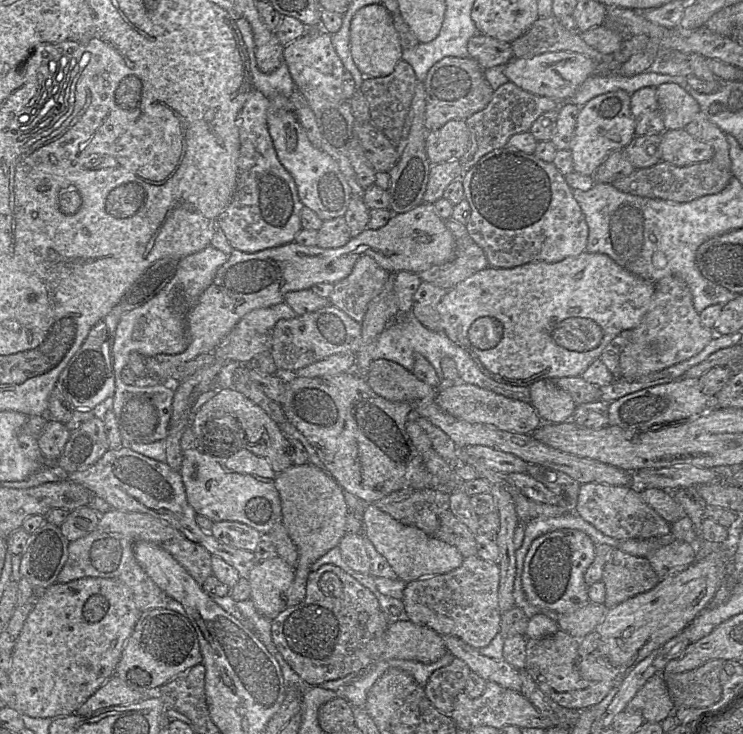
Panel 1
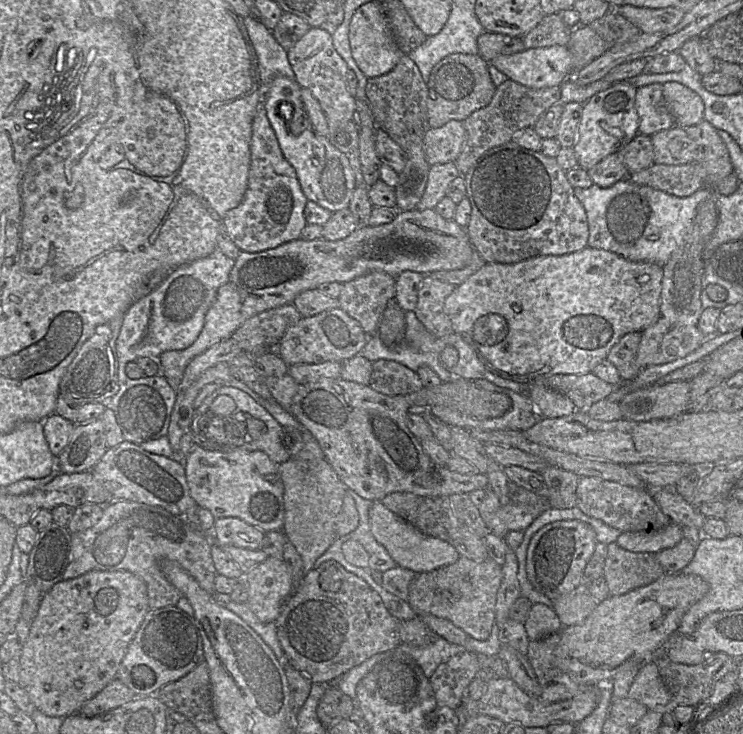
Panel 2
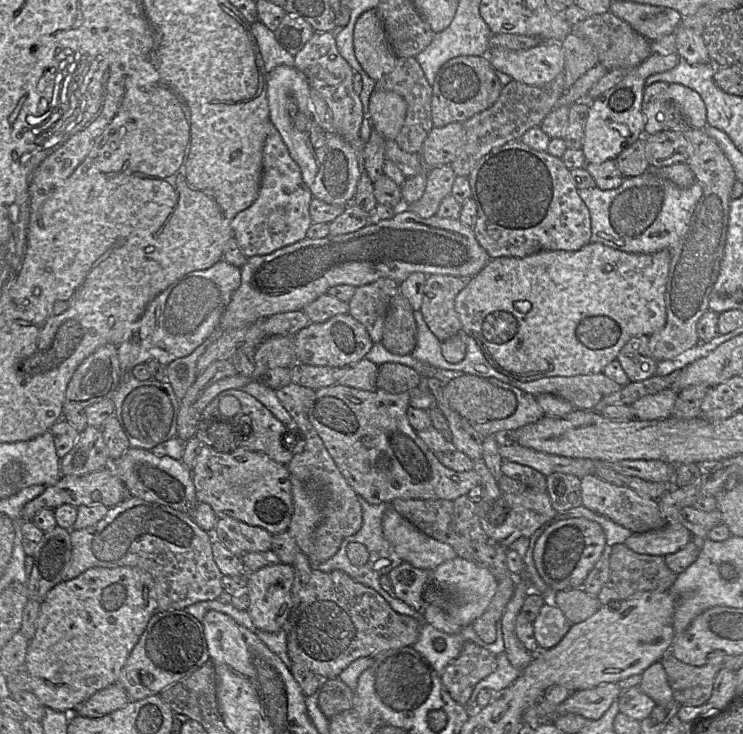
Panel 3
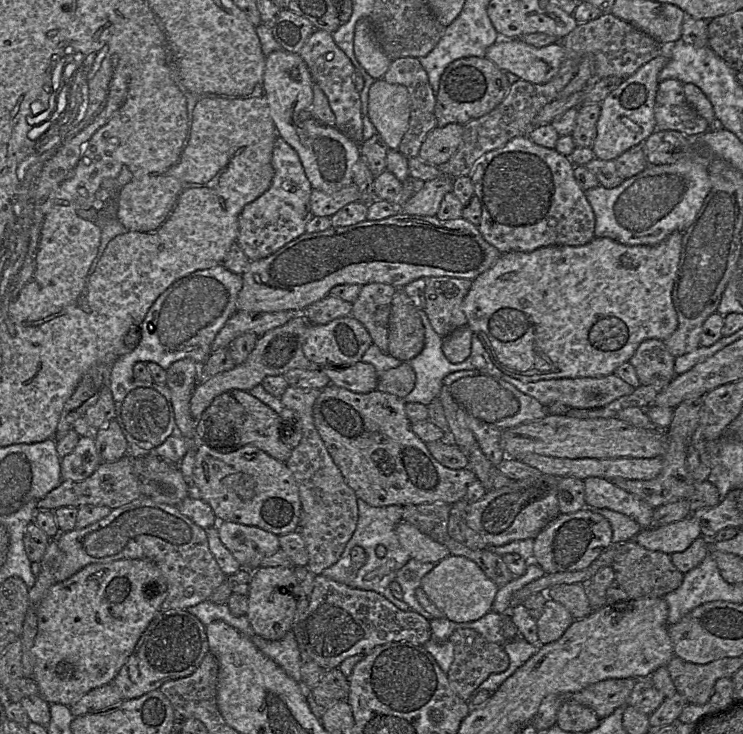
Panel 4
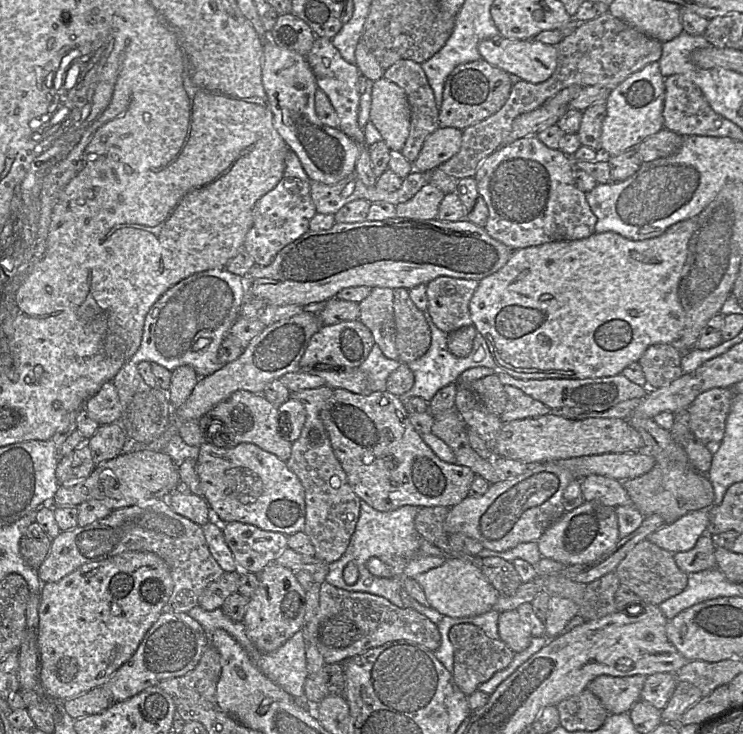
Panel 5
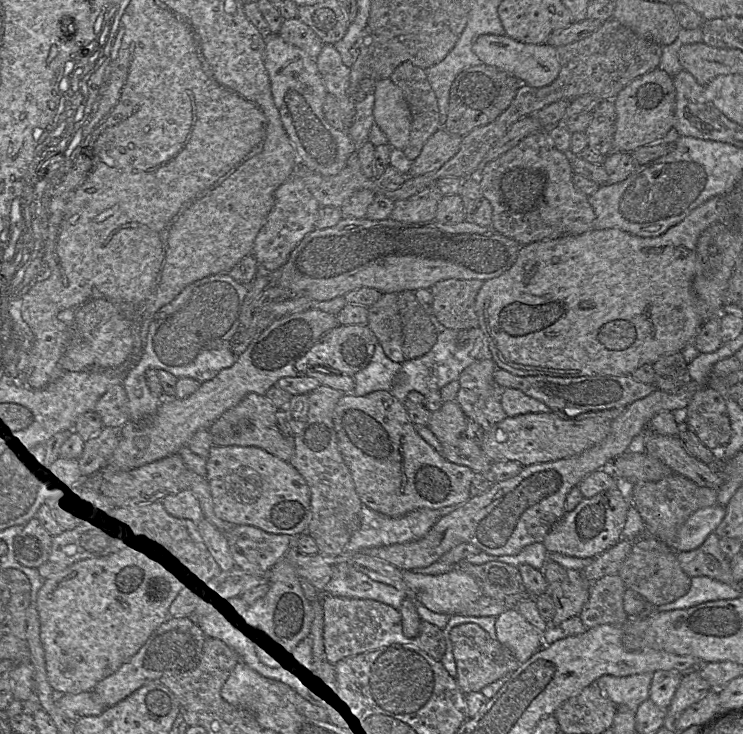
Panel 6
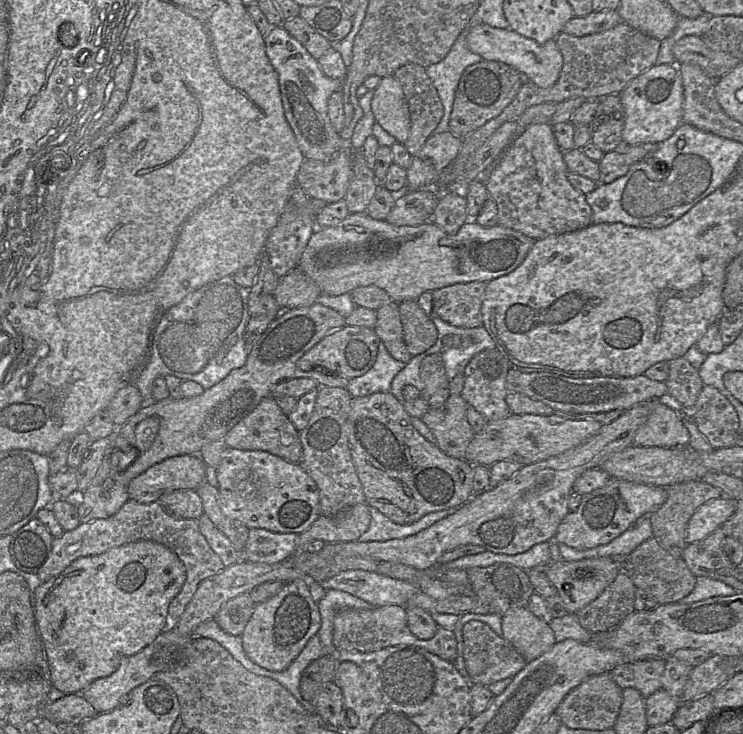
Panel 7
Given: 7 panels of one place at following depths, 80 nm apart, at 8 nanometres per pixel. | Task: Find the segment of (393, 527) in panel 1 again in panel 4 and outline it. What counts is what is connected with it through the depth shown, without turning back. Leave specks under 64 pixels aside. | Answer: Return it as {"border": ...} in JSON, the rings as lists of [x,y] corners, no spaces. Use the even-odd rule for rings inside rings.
{"border":[[[404,520],[398,523],[396,534],[401,546],[411,559],[423,563],[437,564],[450,555],[447,547],[436,542]]]}

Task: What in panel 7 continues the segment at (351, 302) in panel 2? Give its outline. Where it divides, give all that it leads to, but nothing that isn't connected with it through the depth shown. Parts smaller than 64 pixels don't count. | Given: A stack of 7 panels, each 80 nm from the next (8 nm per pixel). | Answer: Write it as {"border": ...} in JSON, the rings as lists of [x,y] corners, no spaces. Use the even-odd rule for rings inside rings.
{"border":[[[392,300],[377,309],[377,322],[373,330],[394,359],[407,363],[412,356],[404,342],[398,305],[399,303]]]}

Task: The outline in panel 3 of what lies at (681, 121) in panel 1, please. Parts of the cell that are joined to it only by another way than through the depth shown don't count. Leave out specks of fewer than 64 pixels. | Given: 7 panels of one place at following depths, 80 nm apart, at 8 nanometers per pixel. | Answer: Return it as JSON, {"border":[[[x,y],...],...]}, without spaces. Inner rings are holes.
{"border":[[[671,84],[669,94],[691,128],[709,126],[706,105],[697,92],[680,84]]]}

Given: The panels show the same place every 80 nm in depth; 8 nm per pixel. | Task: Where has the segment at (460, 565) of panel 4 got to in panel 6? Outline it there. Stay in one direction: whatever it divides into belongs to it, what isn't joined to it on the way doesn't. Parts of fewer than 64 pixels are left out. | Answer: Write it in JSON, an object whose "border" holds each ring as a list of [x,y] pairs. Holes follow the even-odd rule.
{"border":[[[457,567],[440,575],[403,571],[404,578],[416,591],[416,602],[439,614],[462,614],[483,595],[476,580]]]}

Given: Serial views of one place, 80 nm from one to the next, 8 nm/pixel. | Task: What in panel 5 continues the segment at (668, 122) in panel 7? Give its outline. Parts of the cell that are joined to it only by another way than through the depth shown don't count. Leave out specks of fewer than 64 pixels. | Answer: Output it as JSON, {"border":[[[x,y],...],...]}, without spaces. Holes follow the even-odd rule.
{"border":[[[653,62],[629,76],[611,91],[606,100],[607,113],[602,124],[599,155],[613,157],[628,149],[638,148],[643,141],[664,129],[664,82],[659,62]]]}

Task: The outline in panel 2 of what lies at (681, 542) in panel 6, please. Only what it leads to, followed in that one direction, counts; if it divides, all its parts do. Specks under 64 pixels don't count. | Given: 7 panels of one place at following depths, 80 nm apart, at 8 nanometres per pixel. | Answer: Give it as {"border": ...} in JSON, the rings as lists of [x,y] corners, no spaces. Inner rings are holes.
{"border":[[[669,523],[663,529],[623,532],[617,539],[617,543],[625,550],[636,553],[658,553],[664,549],[674,547],[683,539],[682,527]]]}

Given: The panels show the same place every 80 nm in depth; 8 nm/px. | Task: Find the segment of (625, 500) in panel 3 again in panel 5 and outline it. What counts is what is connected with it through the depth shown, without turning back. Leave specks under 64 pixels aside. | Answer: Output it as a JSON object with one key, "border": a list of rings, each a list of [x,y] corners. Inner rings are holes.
{"border":[[[590,474],[581,479],[585,501],[598,501],[607,506],[633,505],[622,481],[607,476]]]}

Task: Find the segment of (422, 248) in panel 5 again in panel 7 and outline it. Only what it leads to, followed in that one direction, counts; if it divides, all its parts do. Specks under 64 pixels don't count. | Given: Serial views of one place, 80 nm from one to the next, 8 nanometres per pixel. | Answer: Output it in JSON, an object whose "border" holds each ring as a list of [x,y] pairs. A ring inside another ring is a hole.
{"border":[[[366,212],[350,213],[335,226],[316,228],[299,260],[298,268],[317,284],[322,294],[337,296],[361,286],[375,285],[385,290],[393,301],[400,303],[405,300],[417,301],[426,291],[432,292],[452,284],[490,282],[509,274],[523,262],[535,241],[501,225],[482,227],[474,219],[464,223],[456,234],[448,234],[432,221],[417,226],[397,226],[386,220],[371,218]]]}

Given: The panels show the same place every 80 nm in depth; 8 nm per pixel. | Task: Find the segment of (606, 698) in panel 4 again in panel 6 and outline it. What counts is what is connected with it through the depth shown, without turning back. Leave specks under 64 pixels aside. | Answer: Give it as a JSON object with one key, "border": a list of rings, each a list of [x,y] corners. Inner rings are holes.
{"border":[[[652,672],[625,677],[604,675],[595,684],[619,709],[636,710],[649,699],[652,677]]]}

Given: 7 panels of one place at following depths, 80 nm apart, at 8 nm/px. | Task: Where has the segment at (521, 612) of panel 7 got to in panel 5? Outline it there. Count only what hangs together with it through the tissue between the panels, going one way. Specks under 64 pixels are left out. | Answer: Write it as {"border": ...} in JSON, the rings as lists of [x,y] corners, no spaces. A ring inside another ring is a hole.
{"border":[[[517,610],[500,613],[498,619],[498,634],[500,640],[505,643],[513,653],[525,650],[532,640],[532,635]]]}

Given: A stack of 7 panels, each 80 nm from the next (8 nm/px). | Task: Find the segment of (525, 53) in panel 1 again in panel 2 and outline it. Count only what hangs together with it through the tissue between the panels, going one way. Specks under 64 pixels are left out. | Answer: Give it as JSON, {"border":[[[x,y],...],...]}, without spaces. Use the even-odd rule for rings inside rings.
{"border":[[[553,14],[545,16],[534,29],[522,37],[522,40],[525,49],[554,45],[567,47],[572,31],[559,14]]]}

